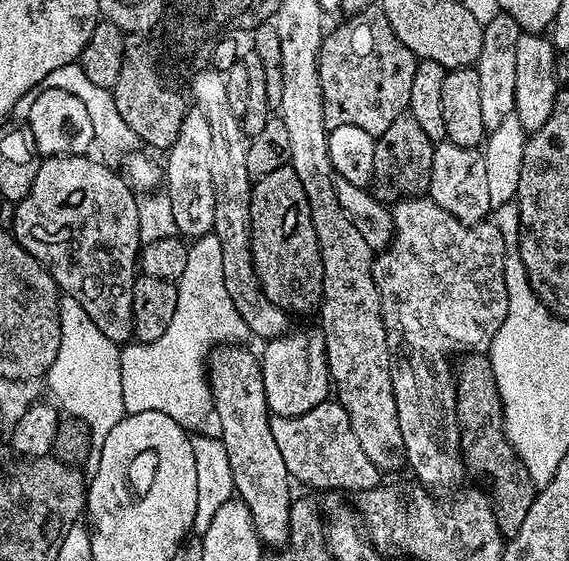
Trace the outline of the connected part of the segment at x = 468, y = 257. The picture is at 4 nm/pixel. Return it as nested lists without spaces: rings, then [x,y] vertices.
[[[429,196],[404,198],[402,202],[394,203],[391,220],[391,243],[374,255],[371,275],[373,284],[377,284],[387,347],[391,353],[391,383],[403,441],[401,454],[404,459],[407,457],[412,472],[419,477],[420,487],[443,486],[444,491],[451,492],[462,487],[459,485],[463,482],[465,467],[459,444],[459,417],[455,411],[453,366],[447,363],[447,354],[439,346],[448,342],[451,346],[464,346],[462,349],[467,352],[483,352],[490,347],[509,308],[505,288],[505,260],[509,247],[494,221],[484,220],[467,226],[457,220],[457,216],[449,216],[449,212]]]

